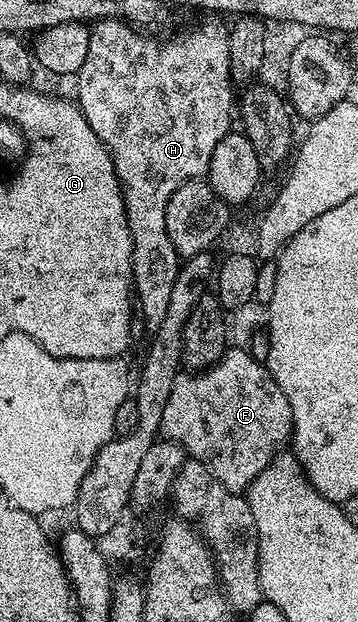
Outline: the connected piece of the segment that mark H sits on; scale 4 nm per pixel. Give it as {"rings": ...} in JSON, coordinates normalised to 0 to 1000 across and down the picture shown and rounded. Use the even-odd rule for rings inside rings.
{"rings":[[[277,31],[251,43],[246,88],[232,108],[212,119],[218,174],[235,182],[246,201],[257,201],[257,214],[268,214],[268,220],[279,220],[279,227],[304,240],[330,289],[341,294],[341,314],[352,318],[352,347],[374,395],[372,466],[380,469],[383,492],[385,487],[397,492],[397,506],[419,518],[419,523],[439,523],[447,516],[458,516],[458,503],[469,503],[469,482],[480,479],[480,458],[492,452],[492,439],[503,428],[503,415],[480,394],[478,383],[469,381],[469,367],[461,360],[461,336],[469,333],[472,318],[492,304],[503,302],[503,297],[514,297],[525,289],[561,288],[573,283],[578,272],[587,270],[592,246],[603,241],[603,233],[626,219],[645,215],[642,177],[651,172],[656,177],[659,172],[659,146],[654,153],[656,141],[642,125],[640,55],[628,42],[620,45],[609,37],[564,37],[545,50],[520,50],[511,56],[469,64],[466,69],[439,69],[430,63],[439,61],[366,43],[358,37],[344,37],[338,31]]]}

